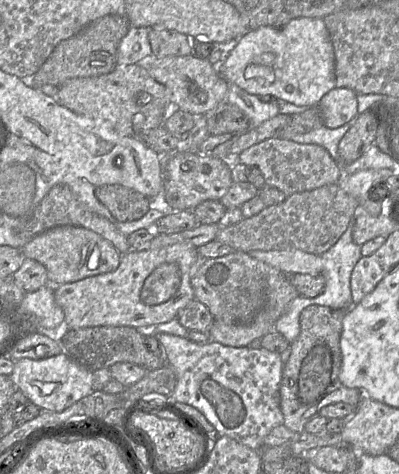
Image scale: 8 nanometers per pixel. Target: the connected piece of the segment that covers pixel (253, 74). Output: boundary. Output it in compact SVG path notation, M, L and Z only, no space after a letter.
M301 17L280 28L262 26L240 37L217 66L218 73L228 82L258 97L271 96L297 106L318 106L321 98L336 88L335 54L323 19Z

